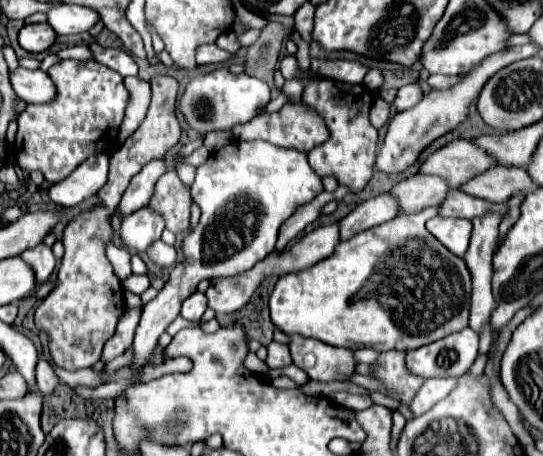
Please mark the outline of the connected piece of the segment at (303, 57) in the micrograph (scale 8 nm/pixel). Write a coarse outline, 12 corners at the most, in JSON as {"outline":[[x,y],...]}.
{"outline":[[294,32],[290,36],[298,51],[296,60],[302,72],[310,70],[308,44]]}

